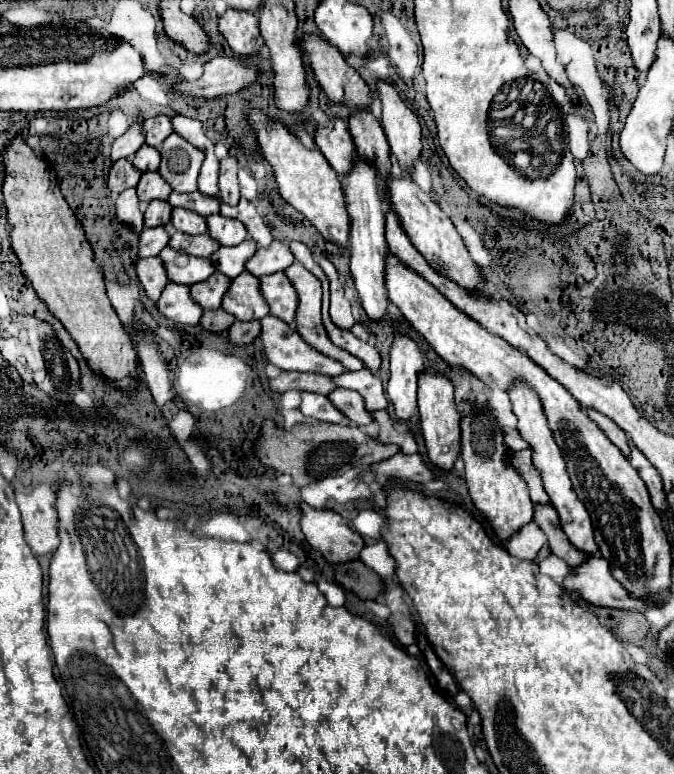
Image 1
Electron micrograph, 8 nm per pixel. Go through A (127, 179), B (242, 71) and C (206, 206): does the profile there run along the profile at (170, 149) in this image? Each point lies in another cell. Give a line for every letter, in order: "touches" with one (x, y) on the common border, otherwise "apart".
A: apart
B: apart
C: touches (185, 192)

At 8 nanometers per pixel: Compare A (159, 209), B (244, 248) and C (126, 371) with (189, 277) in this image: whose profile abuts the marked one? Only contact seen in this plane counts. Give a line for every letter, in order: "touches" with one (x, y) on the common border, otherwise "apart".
A: apart
B: touches (212, 263)
C: apart

